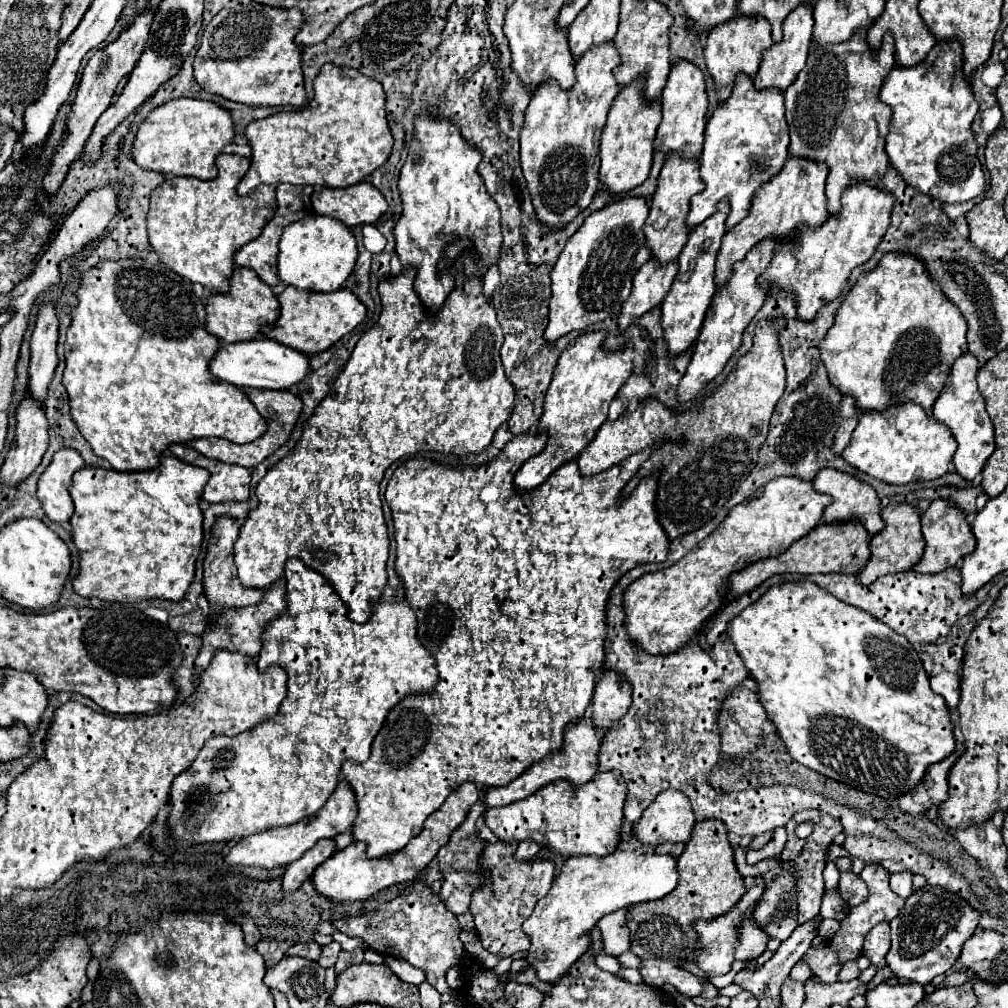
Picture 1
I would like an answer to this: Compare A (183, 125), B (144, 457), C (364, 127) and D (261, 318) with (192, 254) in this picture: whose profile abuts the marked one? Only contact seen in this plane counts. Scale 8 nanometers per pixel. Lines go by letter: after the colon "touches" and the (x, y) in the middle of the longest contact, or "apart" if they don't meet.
A: touches (197, 178)
B: touches (175, 271)
C: touches (255, 188)
D: touches (228, 285)

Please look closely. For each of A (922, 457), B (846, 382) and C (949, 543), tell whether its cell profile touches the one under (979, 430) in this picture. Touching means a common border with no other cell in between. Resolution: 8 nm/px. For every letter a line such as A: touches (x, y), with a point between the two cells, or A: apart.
A: touches (951, 433)
B: touches (945, 381)
C: apart

